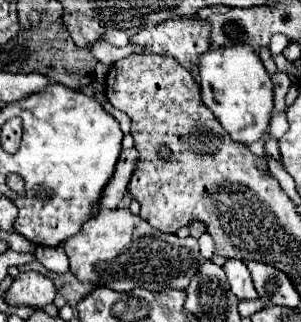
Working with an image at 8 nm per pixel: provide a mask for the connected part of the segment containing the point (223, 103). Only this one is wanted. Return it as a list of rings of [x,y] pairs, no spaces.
[[[249,44],[209,48],[199,56],[197,66],[201,100],[215,114],[227,134],[243,146],[251,146],[253,142],[261,140],[273,112],[273,82],[253,48],[249,48]]]

